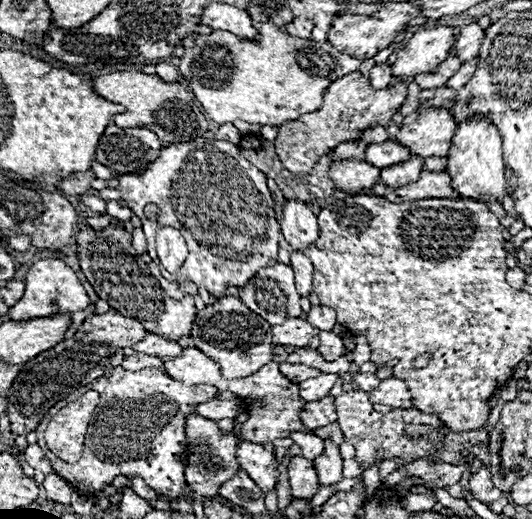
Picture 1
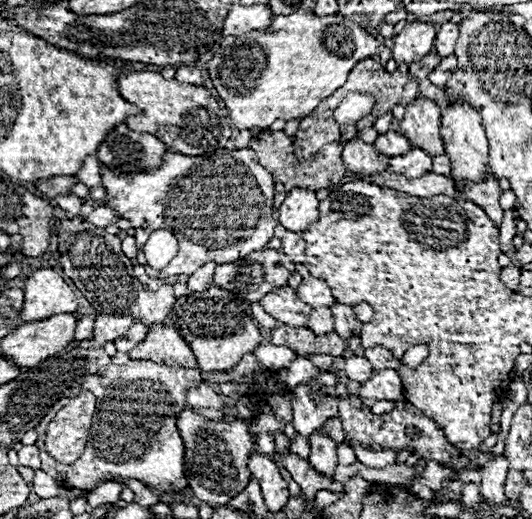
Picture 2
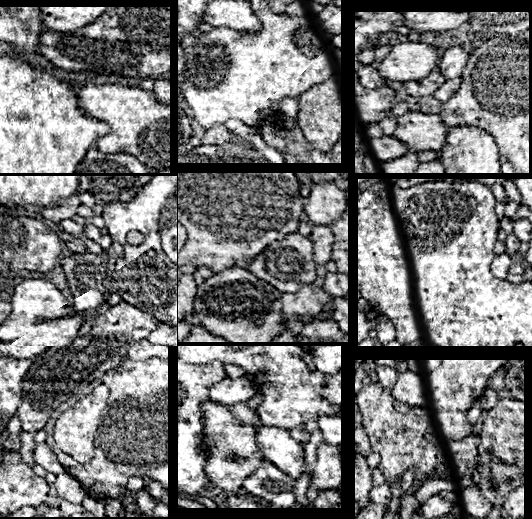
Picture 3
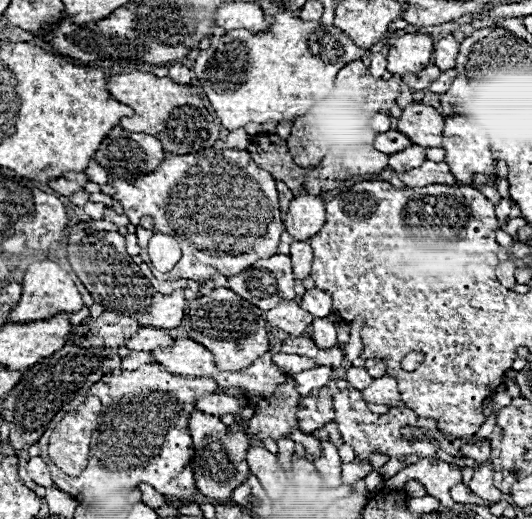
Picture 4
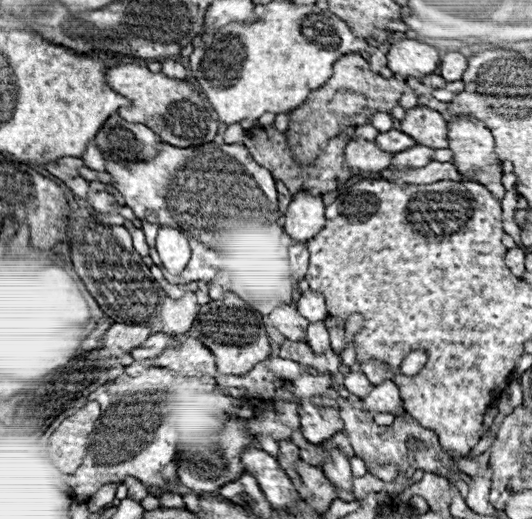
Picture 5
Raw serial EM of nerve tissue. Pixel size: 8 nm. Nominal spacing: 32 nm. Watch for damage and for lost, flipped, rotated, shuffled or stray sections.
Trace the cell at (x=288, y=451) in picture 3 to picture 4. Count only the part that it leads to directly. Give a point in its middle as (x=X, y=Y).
(x=264, y=465)

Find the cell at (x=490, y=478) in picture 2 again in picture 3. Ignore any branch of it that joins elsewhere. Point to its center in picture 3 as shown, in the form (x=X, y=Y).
(x=472, y=502)

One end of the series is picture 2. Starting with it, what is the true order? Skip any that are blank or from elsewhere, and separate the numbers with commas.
2, 5, 4, 1, 3

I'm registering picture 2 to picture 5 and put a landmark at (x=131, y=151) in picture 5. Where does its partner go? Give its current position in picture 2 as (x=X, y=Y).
(x=136, y=164)

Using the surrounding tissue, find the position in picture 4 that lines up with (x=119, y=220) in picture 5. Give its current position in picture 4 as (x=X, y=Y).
(x=114, y=226)

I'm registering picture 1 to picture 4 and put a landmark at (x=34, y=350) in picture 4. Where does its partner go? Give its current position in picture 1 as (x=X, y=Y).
(x=35, y=343)

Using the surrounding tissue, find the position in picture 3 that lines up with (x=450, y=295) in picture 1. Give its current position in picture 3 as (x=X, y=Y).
(x=434, y=287)

